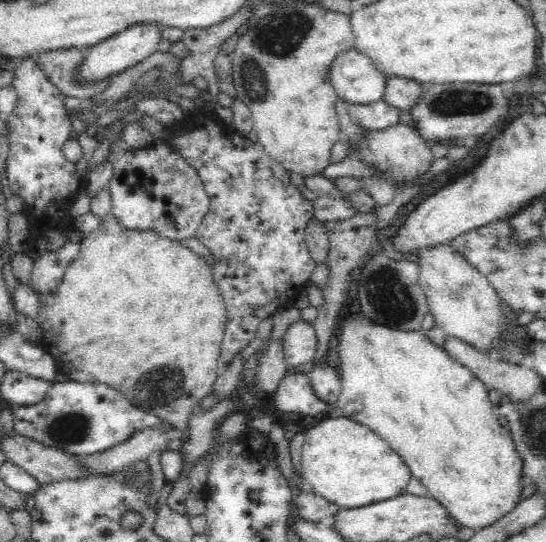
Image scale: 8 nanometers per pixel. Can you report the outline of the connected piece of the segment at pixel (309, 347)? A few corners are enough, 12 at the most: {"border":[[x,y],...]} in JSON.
{"border":[[304,319],[282,338],[288,368],[314,360],[316,329]]}

